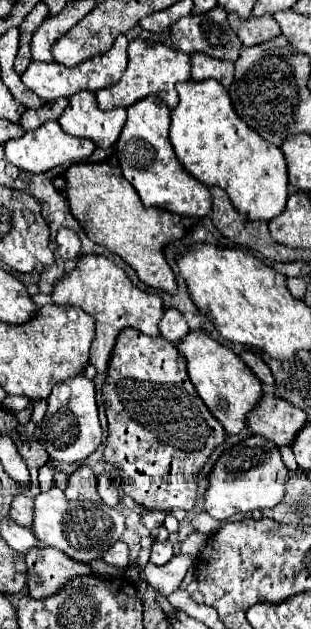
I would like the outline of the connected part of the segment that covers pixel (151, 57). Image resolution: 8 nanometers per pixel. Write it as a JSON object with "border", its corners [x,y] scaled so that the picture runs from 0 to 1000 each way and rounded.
{"border":[[[453,60],[415,67],[408,86],[415,86],[415,105],[408,105],[402,118],[389,121],[389,127],[370,137],[344,137],[344,140],[305,146],[318,172],[331,172],[331,175],[357,175],[370,169],[415,172],[441,159],[492,149],[498,156],[524,159],[556,175],[569,169],[569,162],[576,162],[563,134],[614,124],[608,121],[614,118],[614,95],[608,95],[608,89],[576,83],[576,79],[537,76],[537,73],[511,70],[511,67],[505,70],[473,70]]]}

